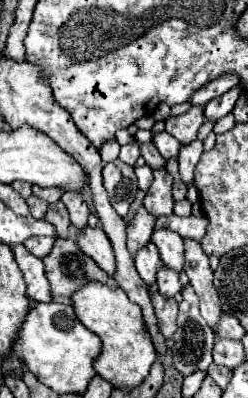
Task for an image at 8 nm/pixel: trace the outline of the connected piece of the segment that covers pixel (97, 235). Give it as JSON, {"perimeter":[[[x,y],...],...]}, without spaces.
{"perimeter":[[[101,226],[83,228],[79,232],[77,244],[89,258],[93,258],[97,262],[97,266],[101,270],[107,272],[109,278],[115,274],[115,252],[113,252],[113,246]]]}

